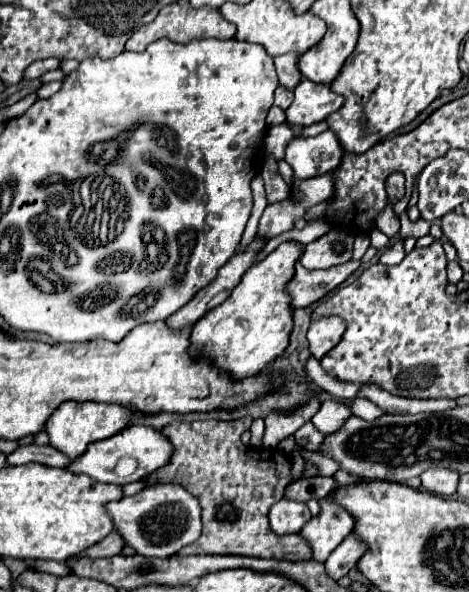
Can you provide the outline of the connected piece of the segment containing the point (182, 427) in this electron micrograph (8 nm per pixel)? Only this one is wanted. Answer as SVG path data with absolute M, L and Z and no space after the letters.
M241 417L235 421L173 421L165 425L161 431L173 445L173 455L167 465L145 477L143 481L147 485L151 483L163 483L173 481L181 487L185 487L189 493L193 493L199 499L201 505L201 519L203 519L203 533L201 537L191 543L191 547L183 547L177 557L187 555L247 555L247 557L263 557L263 559L285 559L285 561L301 561L311 559L311 551L307 551L307 543L301 535L275 535L269 527L267 513L273 503L283 499L285 485L289 485L291 479L291 461L281 451L269 451L269 449L255 449L245 447L241 443L241 433L249 429L251 417Z

